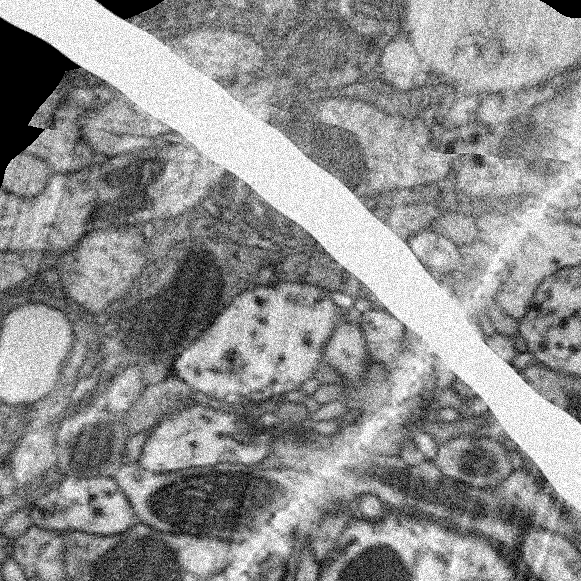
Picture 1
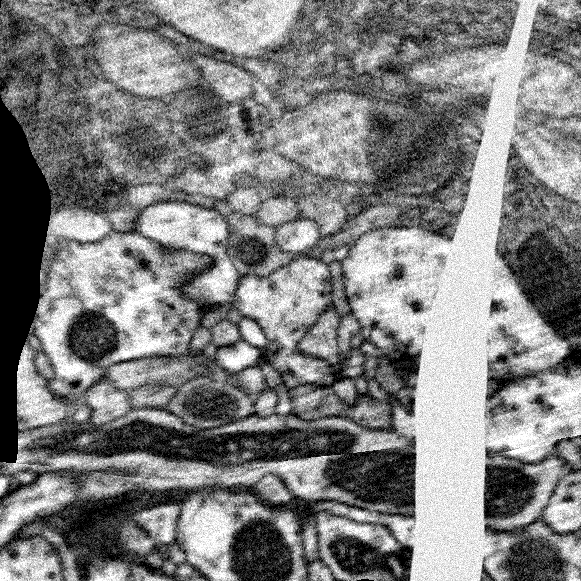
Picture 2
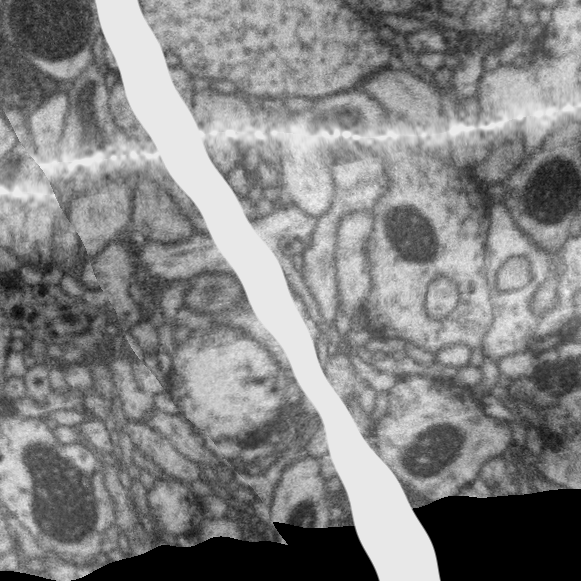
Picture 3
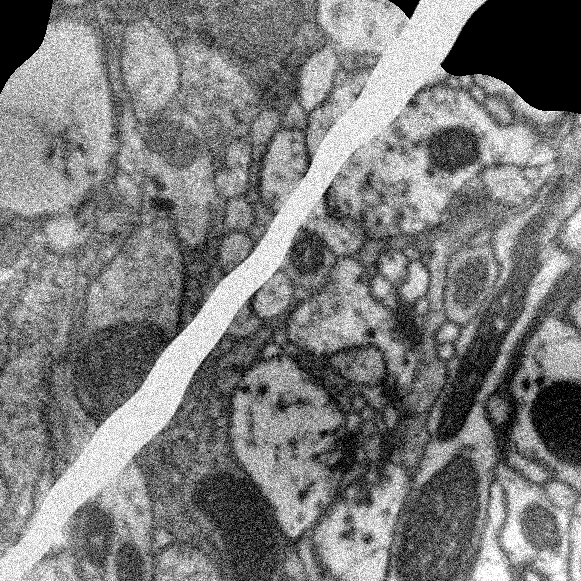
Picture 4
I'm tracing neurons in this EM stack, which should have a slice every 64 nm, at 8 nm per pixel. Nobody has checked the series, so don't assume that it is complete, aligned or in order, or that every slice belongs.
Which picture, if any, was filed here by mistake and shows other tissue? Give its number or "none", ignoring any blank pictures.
3

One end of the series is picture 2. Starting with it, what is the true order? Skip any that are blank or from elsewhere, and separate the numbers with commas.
2, 4, 1

